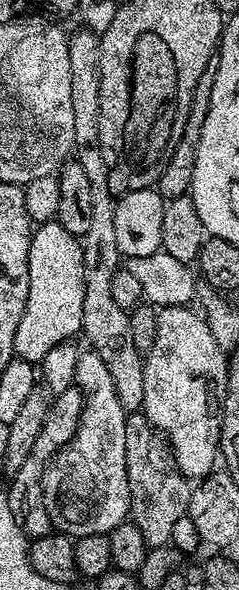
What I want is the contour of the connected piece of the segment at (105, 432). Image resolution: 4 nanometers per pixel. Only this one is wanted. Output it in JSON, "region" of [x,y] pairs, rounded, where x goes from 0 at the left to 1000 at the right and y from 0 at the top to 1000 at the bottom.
{"region":[[[364,590],[335,598],[322,610],[305,647],[356,669],[347,697],[297,744],[213,771],[213,781],[180,795],[180,846],[218,893],[251,905],[318,914],[377,905],[460,905],[473,895],[490,895],[490,888],[506,888],[536,876],[548,836],[523,780],[523,719],[536,697],[519,695],[477,661],[477,637],[460,634],[423,603],[393,592]]]}

